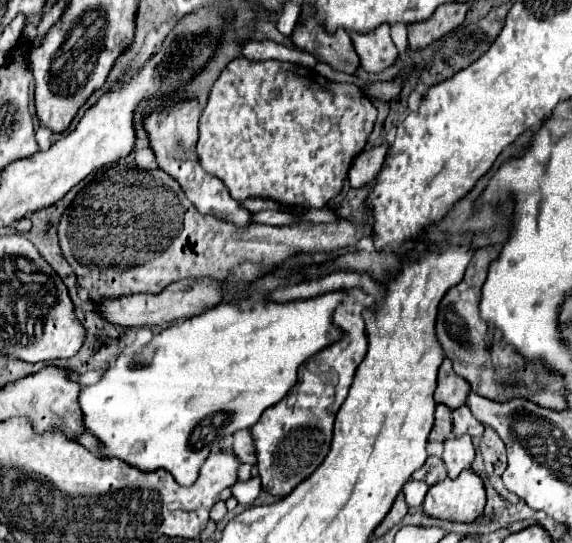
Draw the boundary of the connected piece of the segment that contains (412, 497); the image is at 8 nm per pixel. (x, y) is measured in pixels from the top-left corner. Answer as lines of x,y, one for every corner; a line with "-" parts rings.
410,480
404,484
404,496
406,496
406,502
410,508
416,508
424,502
424,496
428,492
428,486
426,482
416,482
416,480

